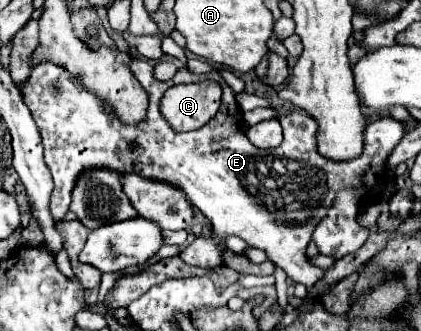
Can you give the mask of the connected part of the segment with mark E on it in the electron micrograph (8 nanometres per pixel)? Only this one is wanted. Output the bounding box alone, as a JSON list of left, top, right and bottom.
[23,59,405,289]

